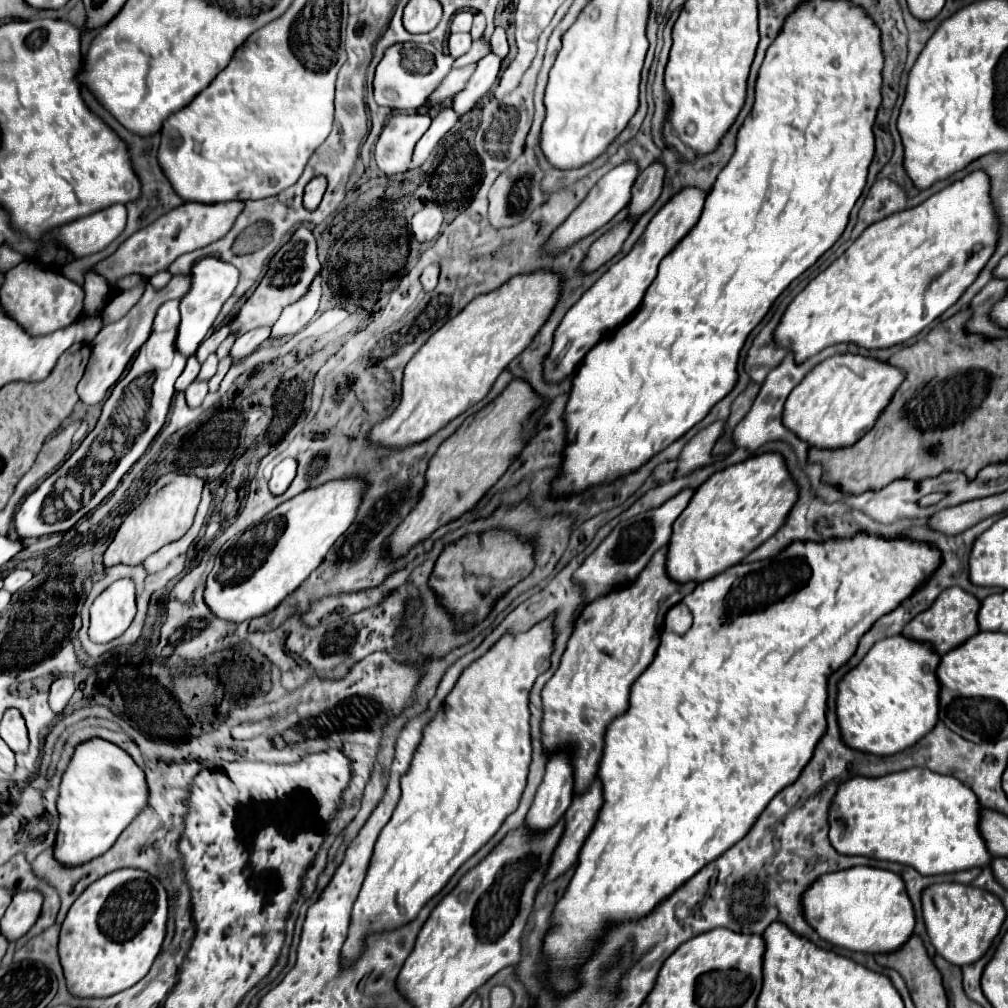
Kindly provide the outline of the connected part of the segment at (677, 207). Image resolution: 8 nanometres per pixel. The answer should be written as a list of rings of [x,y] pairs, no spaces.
[[[689,187],[689,189],[681,189],[673,199],[669,199],[659,213],[651,219],[651,223],[647,225],[645,233],[639,237],[639,241],[633,245],[633,249],[615,265],[611,265],[601,279],[583,293],[583,297],[567,311],[567,315],[563,317],[561,325],[555,331],[555,339],[553,339],[553,349],[545,361],[545,379],[549,383],[559,383],[563,381],[567,375],[575,373],[579,363],[583,361],[583,357],[603,339],[607,337],[613,329],[617,329],[619,325],[625,323],[625,319],[629,319],[629,315],[639,307],[639,303],[643,301],[643,295],[647,291],[647,287],[651,285],[651,281],[657,275],[657,265],[661,263],[661,259],[695,227],[695,223],[701,217],[703,205],[705,205],[705,197],[707,193],[697,189],[697,187]]]

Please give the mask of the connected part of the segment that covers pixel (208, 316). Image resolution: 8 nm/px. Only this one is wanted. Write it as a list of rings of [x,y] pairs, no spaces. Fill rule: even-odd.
[[[205,257],[191,267],[189,293],[181,299],[181,327],[179,327],[179,337],[177,337],[177,347],[181,353],[191,357],[197,351],[199,343],[205,339],[209,327],[219,315],[223,303],[235,291],[237,281],[239,281],[239,271],[233,265],[227,265],[225,261],[215,259],[215,257]]]

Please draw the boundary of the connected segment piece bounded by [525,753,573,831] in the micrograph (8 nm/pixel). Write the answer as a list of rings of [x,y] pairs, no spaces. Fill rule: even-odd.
[[[549,757],[547,771],[543,777],[543,783],[537,789],[537,795],[533,799],[533,805],[525,817],[529,821],[529,827],[537,831],[553,827],[557,819],[567,811],[573,799],[573,769],[569,769],[569,761],[561,757]]]

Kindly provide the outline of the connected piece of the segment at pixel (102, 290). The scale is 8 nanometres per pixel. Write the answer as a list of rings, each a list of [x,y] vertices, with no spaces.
[[[89,271],[85,275],[85,311],[87,313],[99,313],[105,303],[107,303],[107,283],[103,277],[95,275],[93,271]]]

